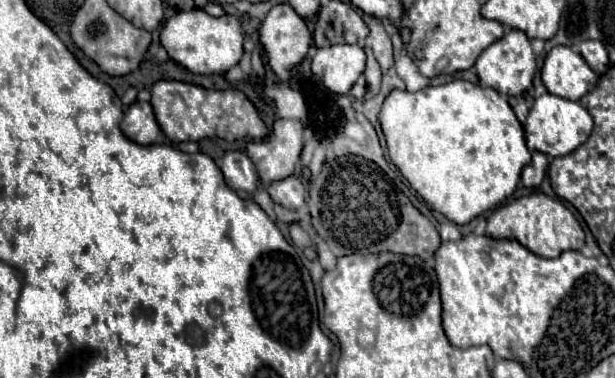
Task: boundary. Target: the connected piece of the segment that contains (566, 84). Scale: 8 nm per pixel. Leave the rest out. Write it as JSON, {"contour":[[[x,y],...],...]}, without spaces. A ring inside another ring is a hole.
{"contour":[[[558,45],[544,59],[542,83],[552,95],[580,101],[596,87],[598,75],[588,67],[582,55],[566,45]]]}

